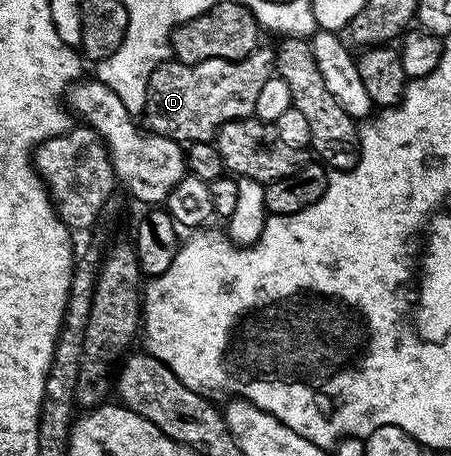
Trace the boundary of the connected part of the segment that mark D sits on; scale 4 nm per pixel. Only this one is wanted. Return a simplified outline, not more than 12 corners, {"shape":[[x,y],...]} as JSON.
{"shape":[[274,49],[240,62],[168,60],[148,81],[146,129],[211,142],[254,115]]}

